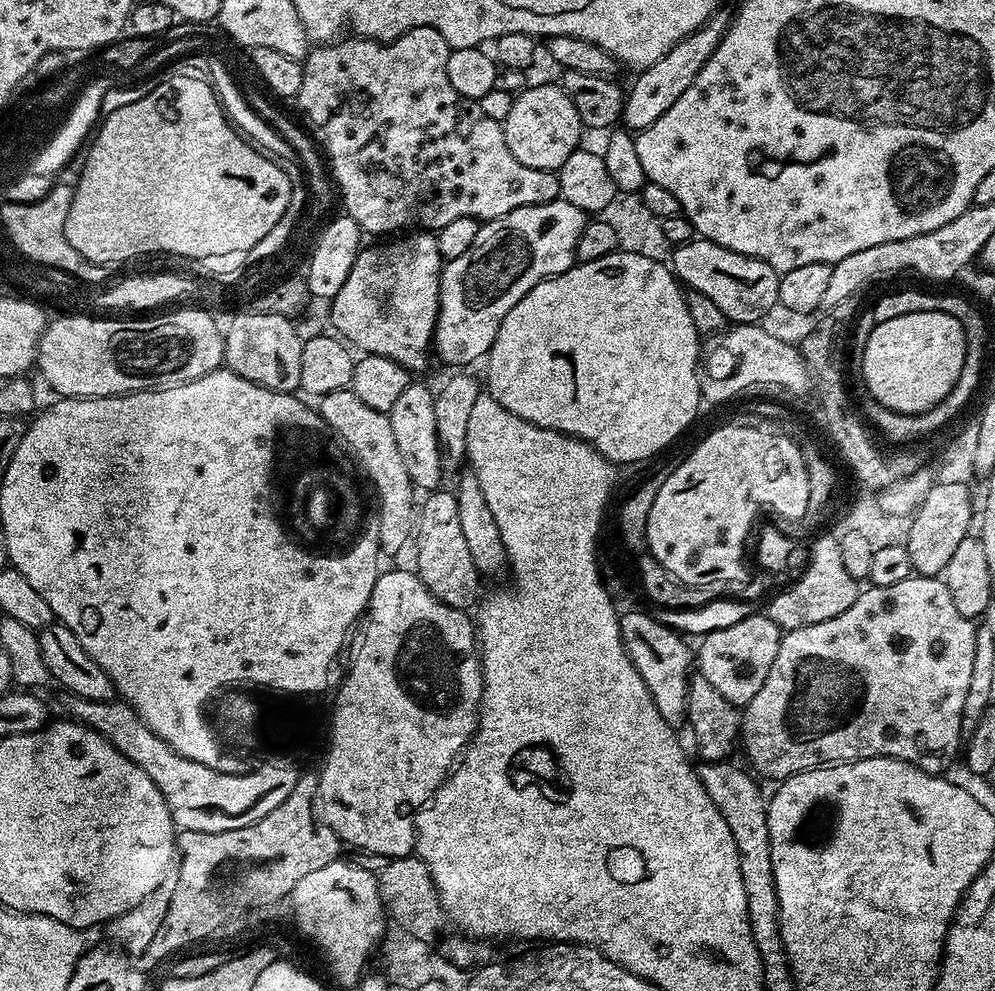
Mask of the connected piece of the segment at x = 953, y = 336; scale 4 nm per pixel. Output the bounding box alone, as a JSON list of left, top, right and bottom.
[862,314,966,414]

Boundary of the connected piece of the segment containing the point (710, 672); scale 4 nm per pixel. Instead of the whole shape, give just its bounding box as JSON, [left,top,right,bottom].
[698,614,782,706]

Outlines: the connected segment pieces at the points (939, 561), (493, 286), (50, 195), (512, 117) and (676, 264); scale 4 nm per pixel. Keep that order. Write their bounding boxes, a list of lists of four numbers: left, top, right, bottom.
[[906,483,974,577],[432,199,586,364],[4,182,105,281],[502,83,582,172],[670,239,780,324]]

